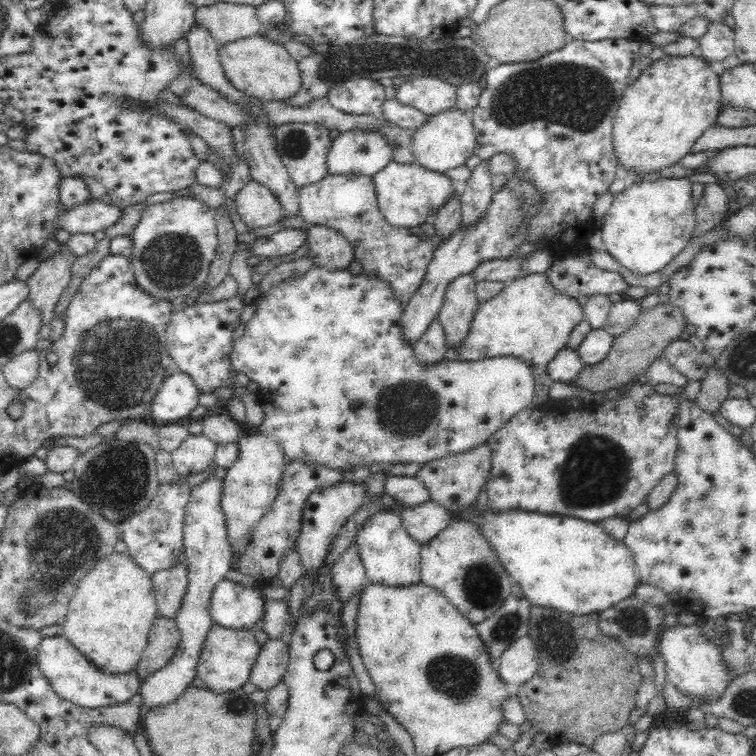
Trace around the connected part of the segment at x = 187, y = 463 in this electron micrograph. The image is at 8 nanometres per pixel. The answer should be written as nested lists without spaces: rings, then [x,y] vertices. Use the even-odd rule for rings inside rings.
[[[202,433],[189,434],[171,452],[172,462],[180,475],[190,476],[209,468],[214,458],[216,443]]]

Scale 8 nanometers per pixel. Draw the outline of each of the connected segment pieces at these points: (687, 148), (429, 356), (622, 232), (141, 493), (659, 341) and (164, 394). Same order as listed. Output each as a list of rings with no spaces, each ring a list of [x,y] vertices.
[[[664,54],[640,72],[638,80],[628,86],[620,100],[612,127],[613,151],[619,164],[636,174],[655,174],[676,164],[693,151],[692,145],[710,125],[717,122],[720,101],[719,76],[708,67],[708,62],[695,56],[674,57]]]
[[[434,317],[426,328],[425,334],[422,334],[418,342],[413,344],[418,361],[430,366],[430,364],[436,364],[436,362],[443,360],[449,350],[449,343],[445,337],[442,323],[438,317]]]
[[[660,176],[640,180],[614,195],[601,227],[606,252],[637,275],[652,274],[670,264],[694,236],[696,204],[690,194],[692,183],[689,176]]]
[[[112,440],[110,444],[100,443],[78,453],[72,465],[76,478],[66,487],[115,524],[125,516],[142,512],[154,498],[160,486],[155,462],[156,452],[145,442]]]
[[[670,302],[642,310],[636,322],[626,332],[614,337],[614,344],[606,354],[606,358],[597,364],[585,365],[572,380],[571,385],[588,392],[604,392],[634,383],[637,377],[654,363],[654,360],[663,355],[664,348],[672,340],[679,338],[684,324],[681,310]]]
[[[175,368],[152,398],[150,415],[161,423],[187,422],[188,414],[199,405],[199,393],[190,376]]]

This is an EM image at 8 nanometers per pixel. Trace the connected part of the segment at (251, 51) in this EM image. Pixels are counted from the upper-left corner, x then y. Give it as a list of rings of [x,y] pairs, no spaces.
[[[262,35],[219,44],[217,55],[224,76],[231,86],[260,101],[280,101],[281,98],[291,97],[300,88],[300,71],[286,47],[274,44]]]

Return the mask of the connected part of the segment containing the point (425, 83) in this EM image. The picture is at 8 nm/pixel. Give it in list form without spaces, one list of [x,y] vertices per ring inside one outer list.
[[[436,75],[405,78],[404,82],[394,87],[395,97],[402,104],[413,106],[426,115],[433,115],[445,108],[457,105],[457,86],[450,84],[446,80],[442,80],[442,78],[438,78]]]

